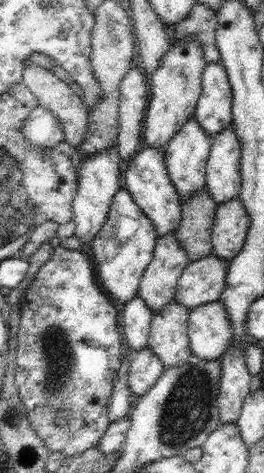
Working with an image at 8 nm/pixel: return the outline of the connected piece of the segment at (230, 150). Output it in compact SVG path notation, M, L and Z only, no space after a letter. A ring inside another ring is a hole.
M229 124L212 137L206 163L206 187L217 205L225 203L241 190L241 144L235 128Z

